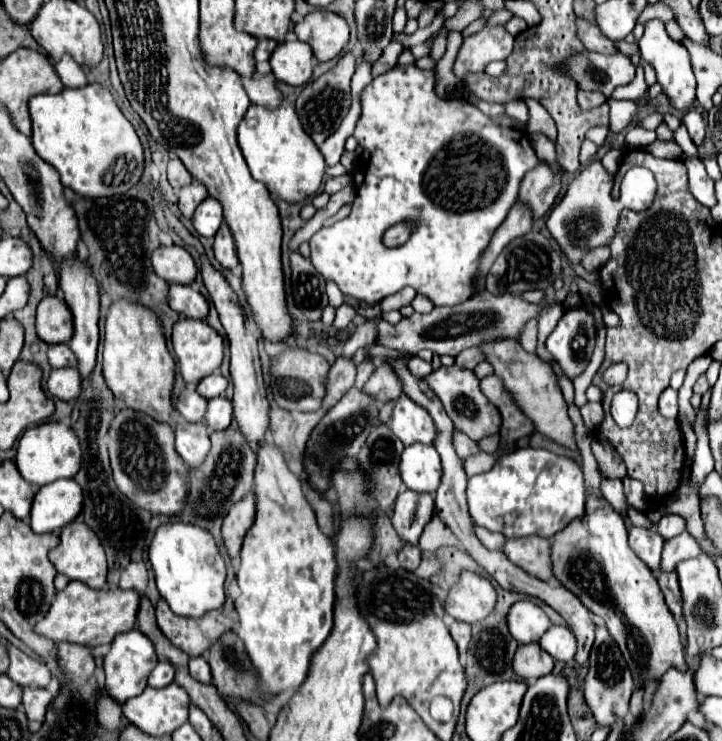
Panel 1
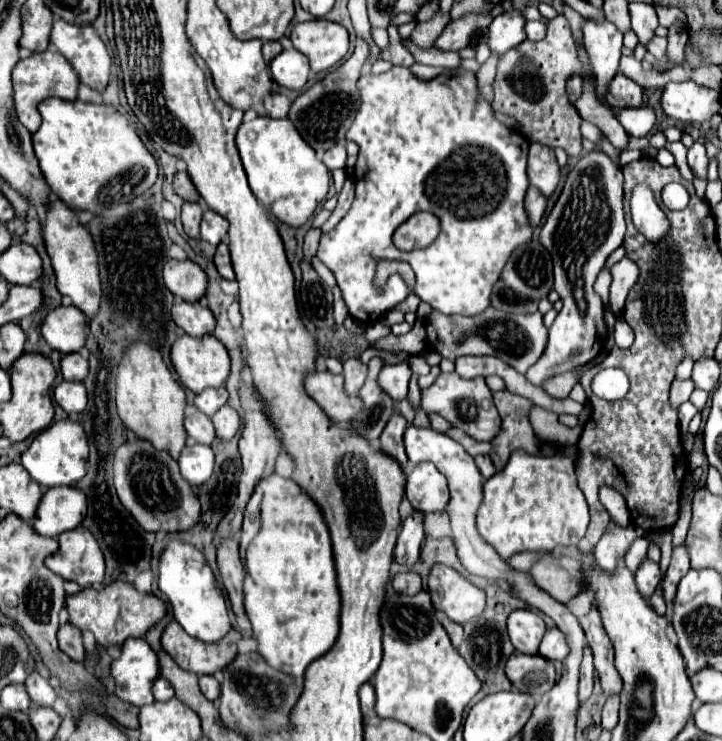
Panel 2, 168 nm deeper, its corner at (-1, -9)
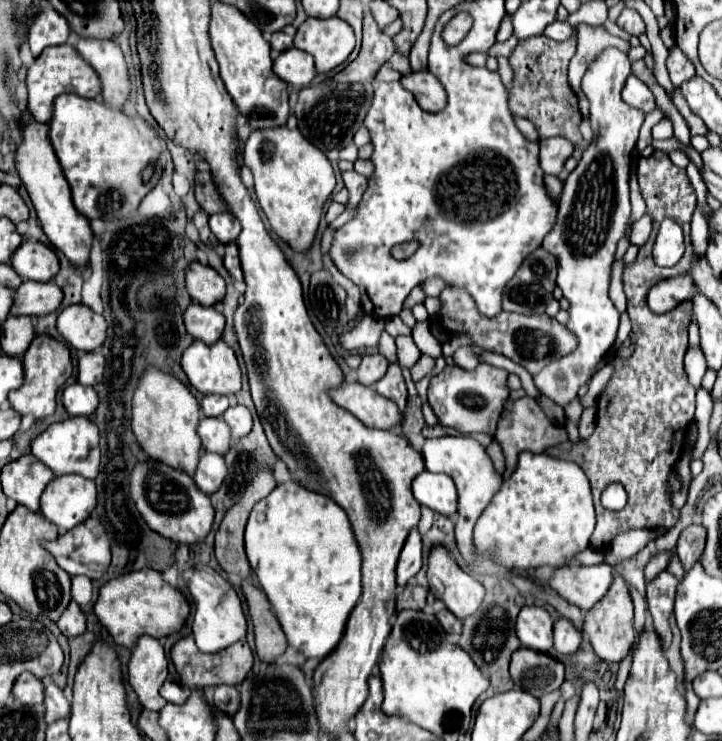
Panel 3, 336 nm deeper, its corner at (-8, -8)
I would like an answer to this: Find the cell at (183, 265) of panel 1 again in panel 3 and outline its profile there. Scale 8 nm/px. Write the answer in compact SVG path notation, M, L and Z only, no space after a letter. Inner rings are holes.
M191 262L185 268L185 288L191 300L201 306L213 306L225 296L225 280L211 266L199 262Z

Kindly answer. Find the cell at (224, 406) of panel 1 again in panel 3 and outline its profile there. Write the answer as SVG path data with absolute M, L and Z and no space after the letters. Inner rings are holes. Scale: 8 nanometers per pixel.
M237 404L237 406L229 406L225 412L223 412L223 420L229 424L231 428L231 438L233 440L239 440L243 436L247 436L251 432L251 426L253 426L253 418L251 418L251 412Z

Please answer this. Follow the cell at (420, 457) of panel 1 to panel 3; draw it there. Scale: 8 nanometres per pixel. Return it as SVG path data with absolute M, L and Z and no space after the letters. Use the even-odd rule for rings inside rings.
M421 472L413 480L413 496L421 506L427 506L443 516L457 512L457 490L447 474Z

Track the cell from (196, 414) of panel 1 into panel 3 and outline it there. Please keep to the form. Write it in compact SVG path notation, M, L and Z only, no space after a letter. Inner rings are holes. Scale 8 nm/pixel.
M201 418L199 422L199 436L203 442L203 450L225 454L231 446L231 434L229 426L221 418Z

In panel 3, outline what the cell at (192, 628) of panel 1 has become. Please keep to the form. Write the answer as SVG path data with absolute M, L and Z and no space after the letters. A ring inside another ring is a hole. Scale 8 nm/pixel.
M185 636L171 648L171 660L177 668L181 684L185 684L189 688L207 688L207 686L219 686L219 684L239 686L243 682L243 678L247 676L247 672L251 670L251 666L253 666L253 654L251 654L251 648L249 648L245 638L235 642L229 648L221 650L221 652L203 654L195 646L193 636Z

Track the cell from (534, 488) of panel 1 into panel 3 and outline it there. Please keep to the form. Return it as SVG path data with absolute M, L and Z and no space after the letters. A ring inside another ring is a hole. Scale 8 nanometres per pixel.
M521 452L519 468L509 478L503 480L501 488L479 516L475 524L475 544L481 552L493 552L495 560L505 564L507 568L533 570L541 564L563 566L577 552L589 546L593 528L595 528L595 508L585 472L575 462L569 460L561 460L549 454Z

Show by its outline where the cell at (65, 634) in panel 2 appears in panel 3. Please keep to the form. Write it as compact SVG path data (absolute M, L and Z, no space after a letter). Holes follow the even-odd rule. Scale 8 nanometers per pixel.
M71 602L67 606L67 610L63 612L63 616L57 620L57 626L69 638L81 636L85 632L85 614L81 612L81 608L75 602Z

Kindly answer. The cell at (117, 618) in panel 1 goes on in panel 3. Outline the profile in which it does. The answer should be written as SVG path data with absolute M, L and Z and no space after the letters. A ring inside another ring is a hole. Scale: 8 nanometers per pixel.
M143 568L103 584L99 588L99 598L95 602L93 612L97 620L107 628L115 644L133 648L137 638L143 634L161 638L179 632L185 624L185 618L189 616L189 604L179 590L171 588L167 582L161 580L159 572Z

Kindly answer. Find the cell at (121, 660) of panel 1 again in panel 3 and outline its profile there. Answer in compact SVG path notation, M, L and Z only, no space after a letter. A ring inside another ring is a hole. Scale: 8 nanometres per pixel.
M141 636L127 664L129 684L137 692L139 702L149 710L161 710L167 704L159 696L161 684L167 680L167 658L157 638Z

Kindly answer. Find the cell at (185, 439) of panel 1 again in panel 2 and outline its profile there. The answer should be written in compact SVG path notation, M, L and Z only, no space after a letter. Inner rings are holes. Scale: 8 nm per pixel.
M208 445L184 447L184 451L182 451L180 459L178 459L178 465L180 465L182 477L192 487L200 487L212 475L212 469L214 469L214 453L212 453L212 449Z

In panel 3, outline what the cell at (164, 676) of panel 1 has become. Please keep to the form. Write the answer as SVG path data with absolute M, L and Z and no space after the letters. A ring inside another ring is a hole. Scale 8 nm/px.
M167 680L163 686L161 686L161 696L167 700L167 702L173 702L173 704L183 704L187 698L189 698L191 690L179 682L173 682L173 680Z

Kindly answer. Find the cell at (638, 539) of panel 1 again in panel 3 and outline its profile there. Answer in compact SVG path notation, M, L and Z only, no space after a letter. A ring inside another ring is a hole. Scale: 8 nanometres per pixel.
M661 572L655 580L647 582L647 606L655 622L655 630L663 640L663 648L671 644L671 628L669 628L669 614L673 612L675 602L675 588L679 580L675 580L669 572Z

